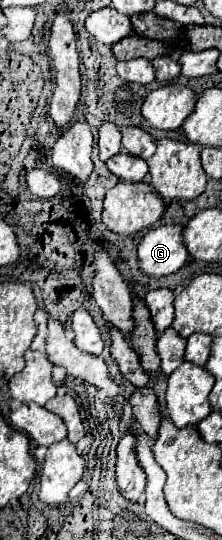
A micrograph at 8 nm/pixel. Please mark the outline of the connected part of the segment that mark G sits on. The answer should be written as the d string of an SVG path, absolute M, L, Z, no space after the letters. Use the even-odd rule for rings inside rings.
M164 224L148 230L142 242L138 244L140 270L156 278L180 270L190 256L188 250L184 248L182 234L184 234L182 224Z

